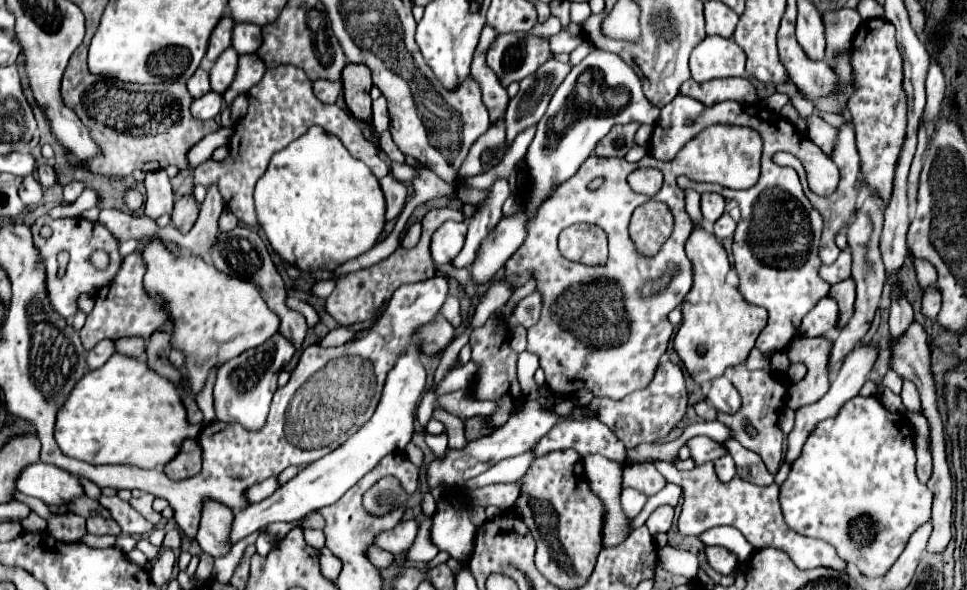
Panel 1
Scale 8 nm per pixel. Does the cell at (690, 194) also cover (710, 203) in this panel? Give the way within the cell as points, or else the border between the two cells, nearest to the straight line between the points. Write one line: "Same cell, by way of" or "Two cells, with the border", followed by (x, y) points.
Two cells, with the border (700, 194), (700, 208), (701, 213), (704, 217), (705, 225)

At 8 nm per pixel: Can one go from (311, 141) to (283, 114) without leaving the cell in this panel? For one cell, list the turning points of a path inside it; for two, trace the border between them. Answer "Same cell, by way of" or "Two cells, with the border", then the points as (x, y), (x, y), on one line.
Two cells, with the border (271, 158), (275, 153), (286, 149), (295, 139), (303, 136), (303, 133), (306, 133), (314, 126), (319, 126), (327, 133), (338, 137), (350, 152)

